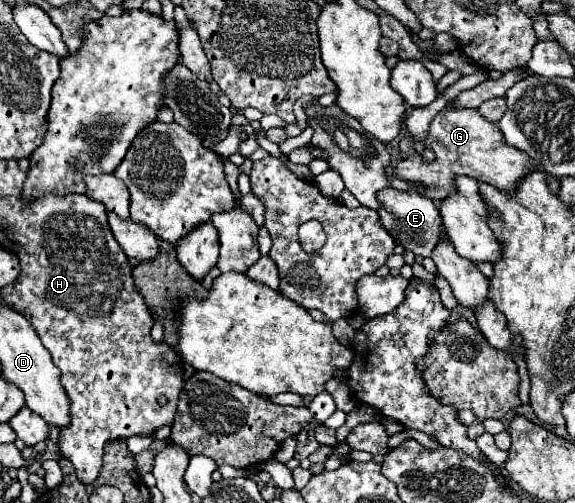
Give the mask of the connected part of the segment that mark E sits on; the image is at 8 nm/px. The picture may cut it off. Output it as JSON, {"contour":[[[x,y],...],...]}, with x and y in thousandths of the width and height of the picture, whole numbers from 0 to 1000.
{"contour":[[[683,372],[659,380],[659,400],[666,400],[666,416],[656,419],[659,443],[666,443],[687,483],[718,499],[725,511],[746,511],[767,471],[767,427],[760,408],[725,380],[690,380]]]}

